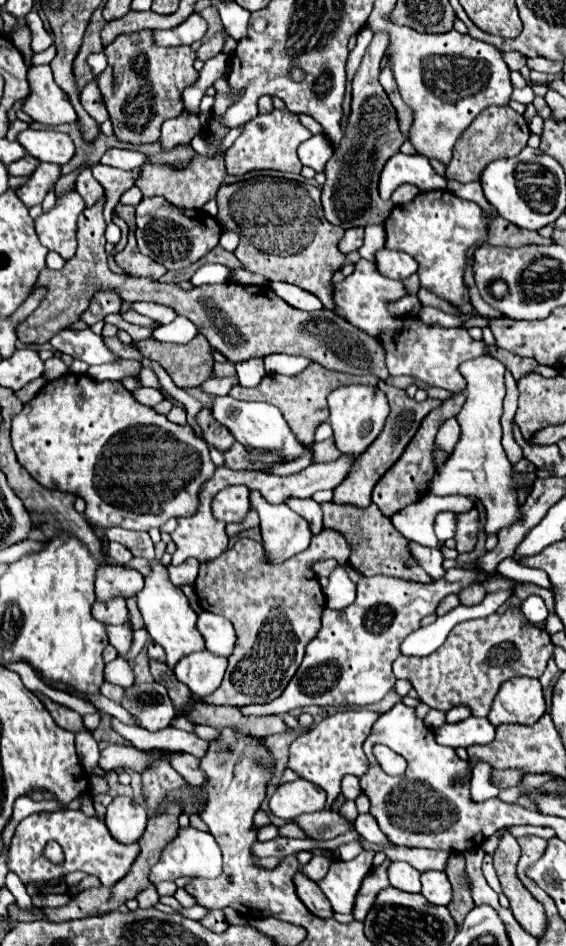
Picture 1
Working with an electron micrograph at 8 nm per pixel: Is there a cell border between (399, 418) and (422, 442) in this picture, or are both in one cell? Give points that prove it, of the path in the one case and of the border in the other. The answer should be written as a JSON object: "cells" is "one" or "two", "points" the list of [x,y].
{"cells":"two","points":[[372,502],[374,486],[394,465],[394,462],[402,456],[404,450],[419,430],[424,418],[434,408],[441,406],[443,401]]}

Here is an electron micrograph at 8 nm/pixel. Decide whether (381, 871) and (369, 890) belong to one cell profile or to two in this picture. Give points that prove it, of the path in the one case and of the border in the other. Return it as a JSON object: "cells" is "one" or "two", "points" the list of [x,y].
{"cells":"one","points":[[379,882]]}

